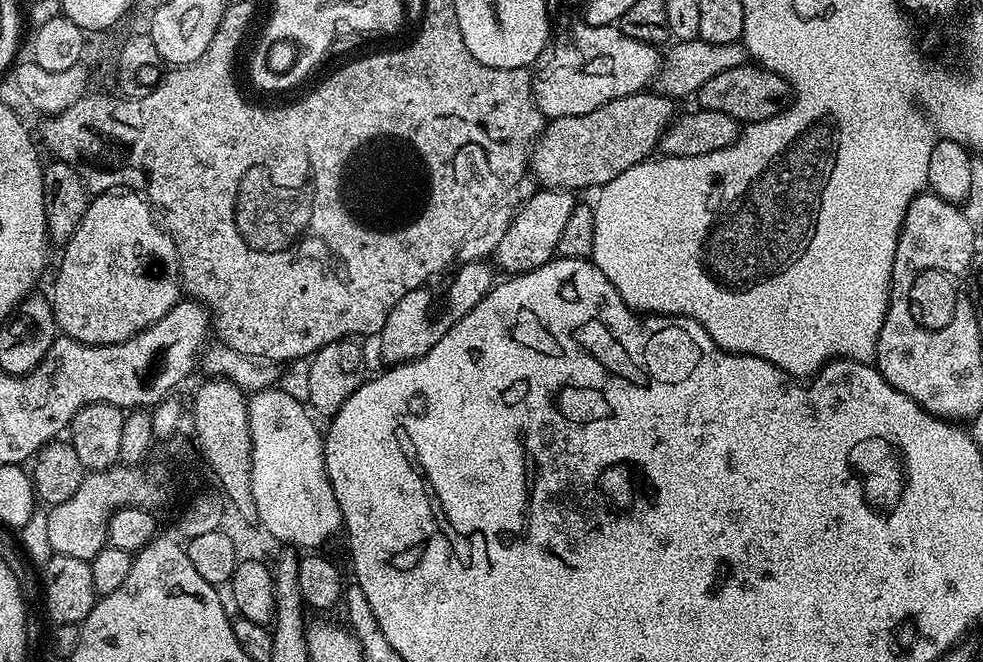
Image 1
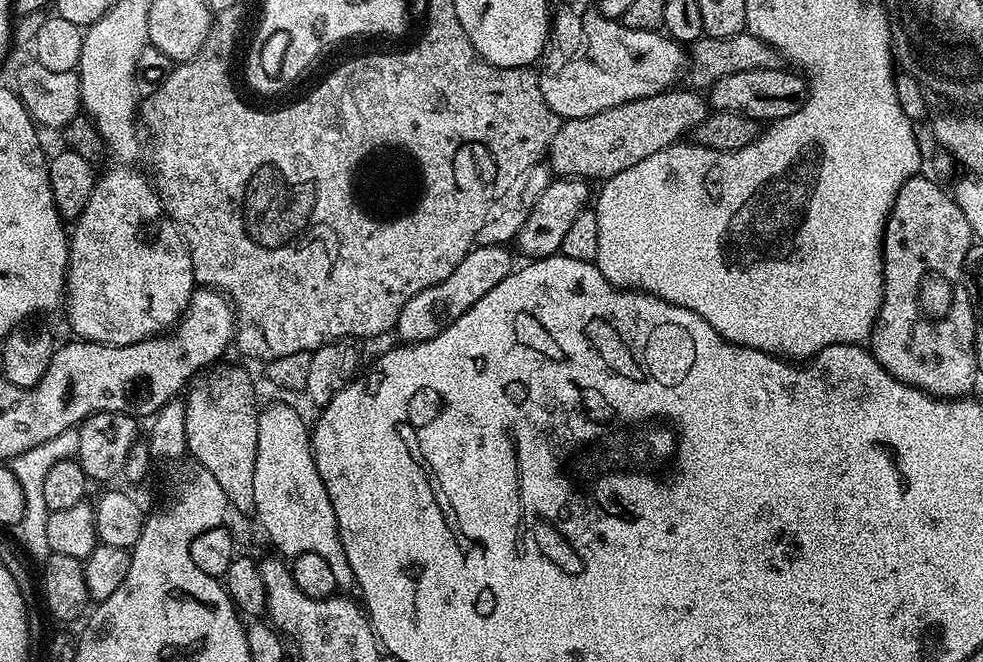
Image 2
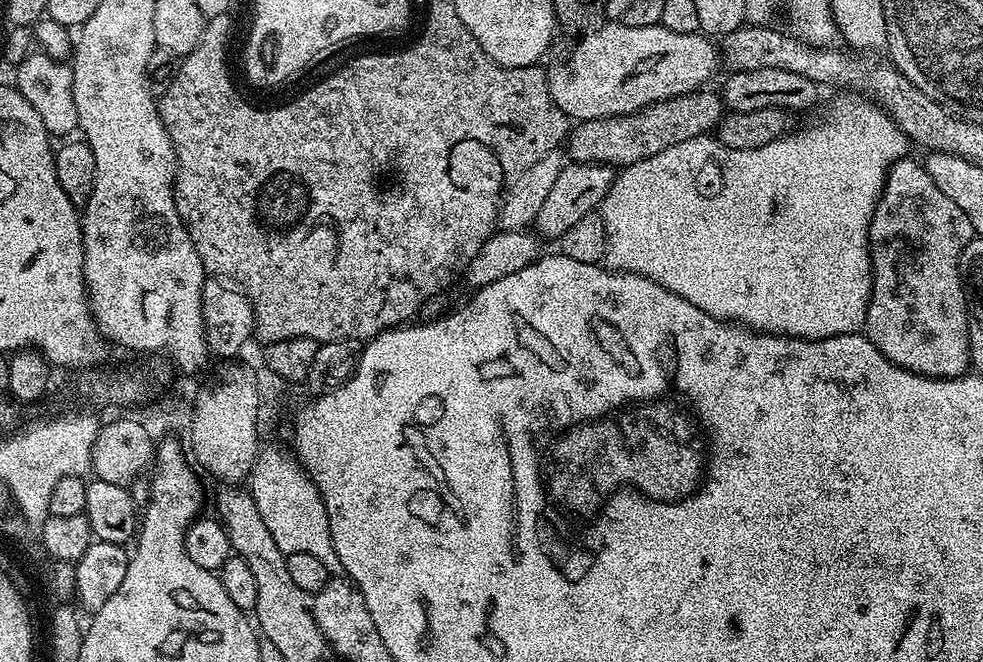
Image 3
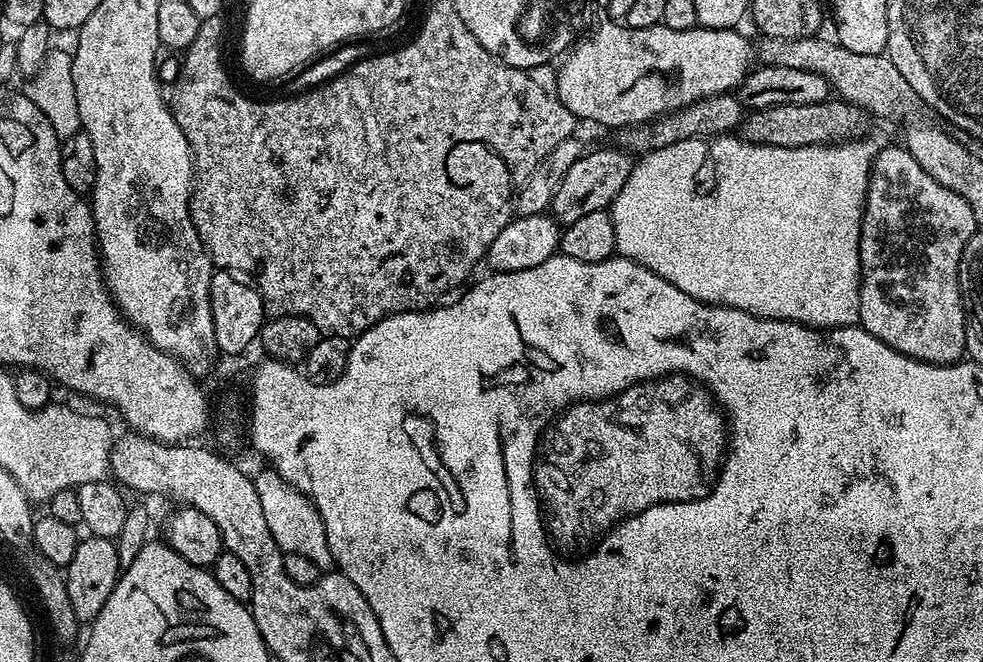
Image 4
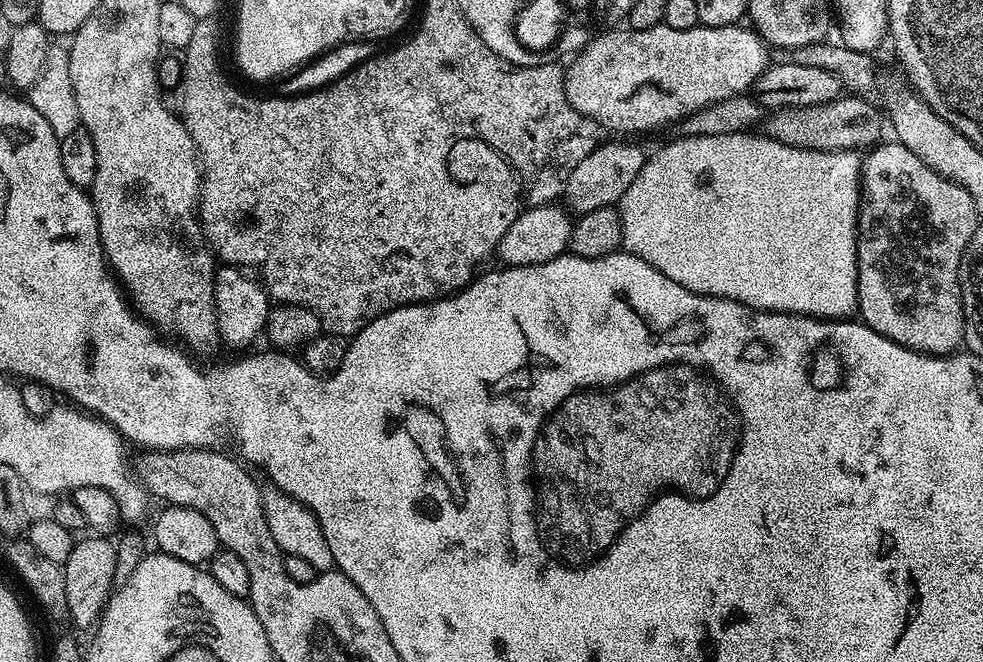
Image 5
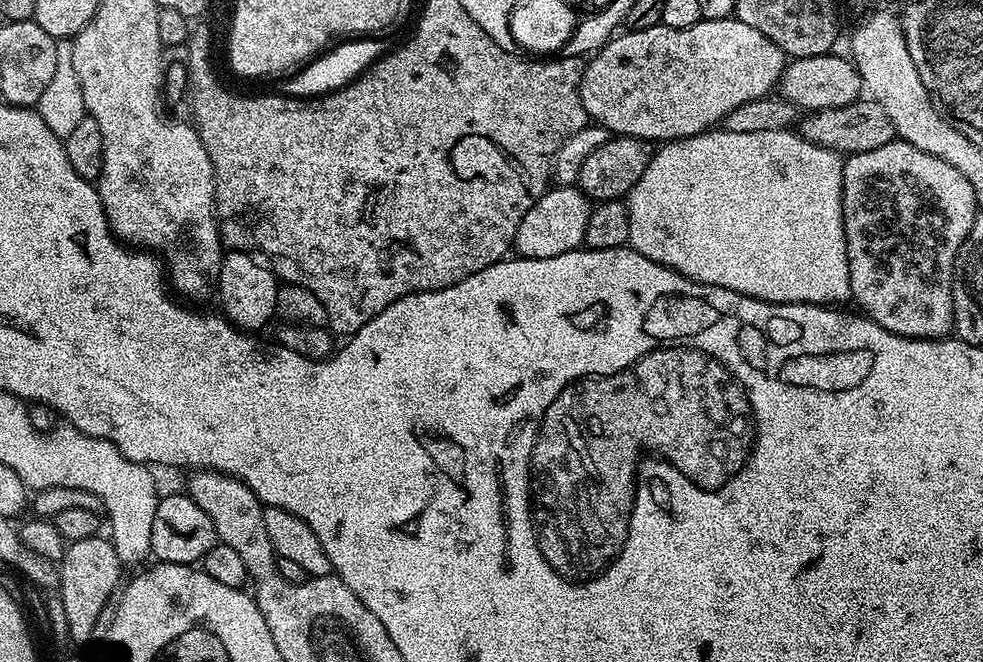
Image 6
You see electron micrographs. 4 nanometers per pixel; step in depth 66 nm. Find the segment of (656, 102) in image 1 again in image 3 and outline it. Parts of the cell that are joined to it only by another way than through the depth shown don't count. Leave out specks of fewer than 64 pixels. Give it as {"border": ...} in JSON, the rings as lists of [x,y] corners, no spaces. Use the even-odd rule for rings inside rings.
{"border":[[[708,91],[682,94],[678,98],[651,104],[640,112],[631,112],[625,116],[581,120],[569,131],[566,141],[567,159],[577,164],[627,166],[659,154],[677,142],[687,142],[689,138],[715,133],[720,127],[720,120],[726,115],[726,107],[719,91]]]}

